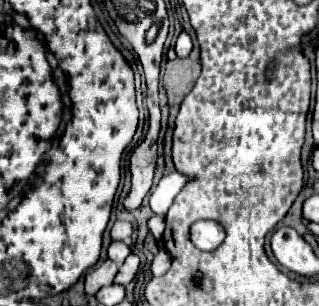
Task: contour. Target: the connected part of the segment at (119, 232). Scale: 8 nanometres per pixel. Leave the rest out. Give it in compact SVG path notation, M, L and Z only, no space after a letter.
M117 220L117 222L113 224L113 228L111 228L111 238L113 238L113 240L127 240L127 238L131 236L131 232L133 232L133 228L131 228L129 222Z

